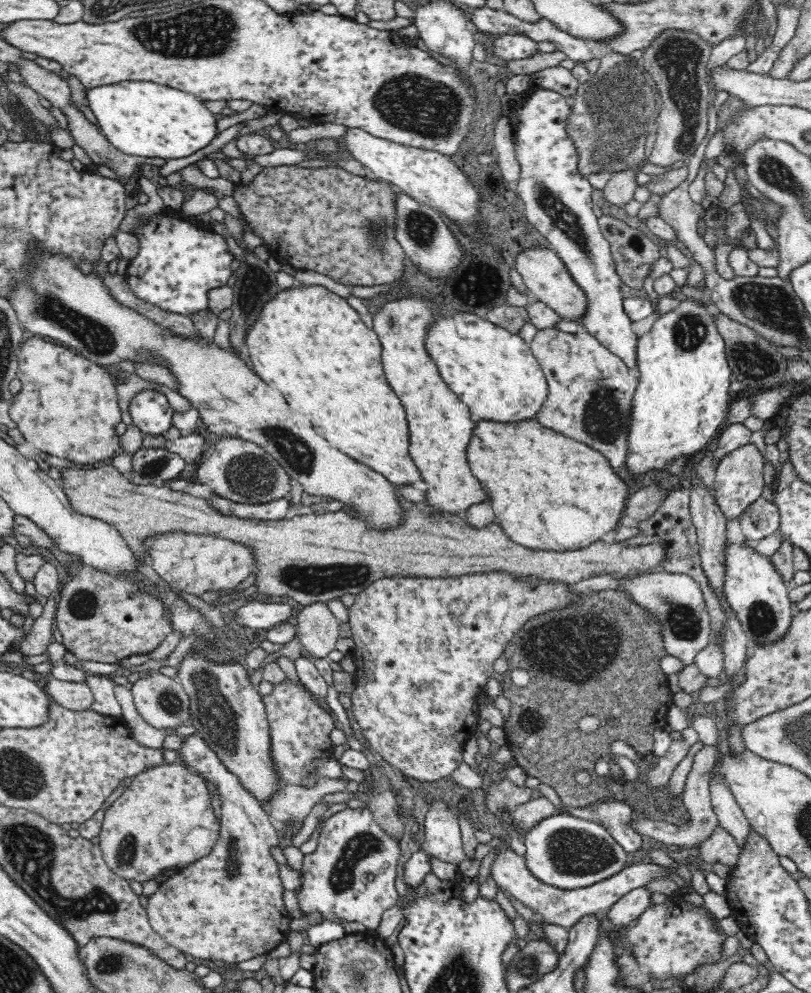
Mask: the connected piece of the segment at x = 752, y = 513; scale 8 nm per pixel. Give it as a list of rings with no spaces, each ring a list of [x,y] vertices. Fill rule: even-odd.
[[[759,497],[750,504],[738,519],[742,532],[748,540],[760,540],[779,530],[779,508],[764,498]]]

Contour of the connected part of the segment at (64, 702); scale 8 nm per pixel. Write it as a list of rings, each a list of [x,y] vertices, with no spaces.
[[[52,678],[48,680],[45,690],[52,702],[72,711],[90,709],[94,703],[93,692],[86,682],[70,682]]]

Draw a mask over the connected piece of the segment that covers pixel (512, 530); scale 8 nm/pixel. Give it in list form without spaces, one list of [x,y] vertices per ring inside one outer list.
[[[537,419],[516,424],[478,421],[468,446],[468,463],[496,512],[496,522],[515,543],[531,549],[564,552],[586,548],[612,532],[628,502],[627,483],[594,448],[540,425]]]

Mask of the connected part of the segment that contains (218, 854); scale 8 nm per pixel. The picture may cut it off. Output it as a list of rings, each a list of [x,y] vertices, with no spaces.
[[[178,732],[178,735],[182,739],[180,748],[177,751],[180,764],[186,766],[190,772],[200,775],[204,780],[206,780],[212,790],[217,791],[220,800],[221,829],[219,832],[219,839],[216,841],[214,848],[206,856],[198,859],[195,863],[186,865],[180,870],[172,871],[165,878],[159,879],[156,891],[147,898],[148,904],[146,904],[145,908],[147,918],[149,919],[153,930],[163,940],[166,940],[167,944],[178,948],[178,950],[184,954],[186,953],[187,955],[192,955],[202,960],[212,960],[214,962],[216,962],[216,960],[224,960],[224,962],[244,962],[245,960],[256,958],[256,956],[266,955],[267,953],[270,953],[270,950],[274,950],[276,946],[283,943],[283,941],[288,937],[288,934],[291,933],[289,925],[292,918],[289,916],[284,906],[284,902],[282,901],[282,890],[285,888],[282,886],[280,875],[278,875],[278,865],[276,865],[277,861],[270,855],[270,848],[272,848],[272,846],[279,846],[276,829],[274,829],[268,819],[267,808],[264,808],[263,805],[259,803],[259,800],[256,800],[255,796],[251,794],[247,788],[242,786],[240,779],[235,774],[232,774],[226,766],[222,764],[218,755],[212,750],[212,748],[210,748],[209,744],[206,744],[206,741],[200,734],[194,732],[185,736]]]

